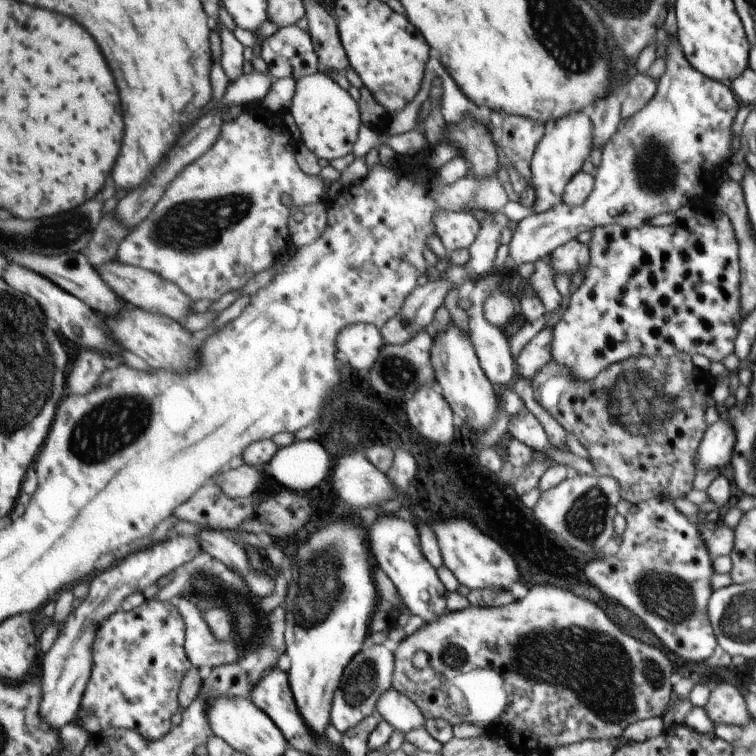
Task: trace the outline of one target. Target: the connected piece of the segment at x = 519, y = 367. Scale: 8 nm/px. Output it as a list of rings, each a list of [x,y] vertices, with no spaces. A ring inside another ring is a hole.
[[[543,327],[521,349],[514,360],[516,377],[531,380],[533,375],[551,359],[552,327]]]

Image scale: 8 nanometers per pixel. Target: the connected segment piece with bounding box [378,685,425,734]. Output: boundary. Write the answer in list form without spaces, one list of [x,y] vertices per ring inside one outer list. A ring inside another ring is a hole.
[[[393,685],[379,695],[378,713],[393,730],[400,730],[404,734],[415,727],[420,727],[425,721],[413,701],[397,692]]]

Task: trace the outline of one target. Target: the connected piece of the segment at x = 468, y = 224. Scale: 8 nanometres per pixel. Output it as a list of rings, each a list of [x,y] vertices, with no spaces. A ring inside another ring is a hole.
[[[437,211],[433,223],[434,233],[448,253],[455,249],[467,249],[479,230],[477,220],[467,213]]]

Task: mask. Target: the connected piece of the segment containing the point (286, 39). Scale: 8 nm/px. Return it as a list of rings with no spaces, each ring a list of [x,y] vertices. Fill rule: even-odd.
[[[297,25],[280,28],[263,42],[261,57],[276,79],[299,79],[319,71],[320,58],[312,36]]]

